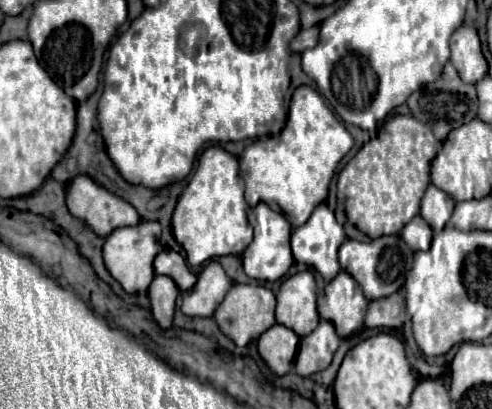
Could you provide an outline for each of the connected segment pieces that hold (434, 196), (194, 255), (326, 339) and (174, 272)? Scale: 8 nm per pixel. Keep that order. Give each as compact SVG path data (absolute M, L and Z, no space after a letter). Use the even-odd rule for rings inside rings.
M429 185L429 189L425 191L425 195L421 199L421 217L425 217L427 225L435 233L439 233L451 219L453 207L455 207L453 197L449 197L445 191L437 189L435 185Z
M221 147L205 149L201 153L197 169L195 169L189 185L181 193L181 197L177 201L177 207L175 207L175 213L173 213L173 235L175 235L177 243L185 249L189 265L199 267L207 259L221 257L221 255L241 255L247 249L249 241L253 241L253 227L247 221L249 205L245 203L243 193L245 193L245 183L243 183L241 173L239 173L237 157L227 153Z
M319 321L317 329L309 333L309 337L301 337L299 353L295 359L295 371L307 377L327 369L339 343L341 339L337 337L333 325L329 325L329 321Z
M163 249L163 251L155 257L155 263L153 263L153 265L155 265L155 273L171 277L181 291L191 289L191 287L195 285L195 281L197 281L197 277L189 271L185 259L183 259L177 251Z

